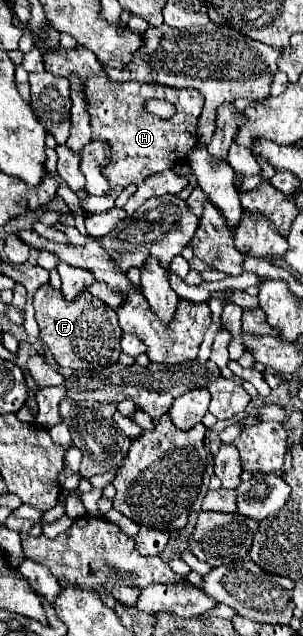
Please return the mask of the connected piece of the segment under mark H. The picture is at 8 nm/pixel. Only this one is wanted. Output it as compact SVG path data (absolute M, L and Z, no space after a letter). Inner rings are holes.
M59 46L53 54L45 54L45 68L57 76L69 76L75 72L81 76L85 86L85 96L89 102L91 114L91 130L93 138L111 142L113 154L111 162L105 168L105 176L109 182L127 186L141 184L149 174L155 174L163 168L173 168L177 162L183 162L187 152L197 146L197 118L203 110L203 94L197 90L173 90L169 86L153 84L153 82L115 82L107 76L105 66L99 58L85 50L65 50ZM147 98L165 98L176 106L176 113L169 120L155 118L145 112Z

